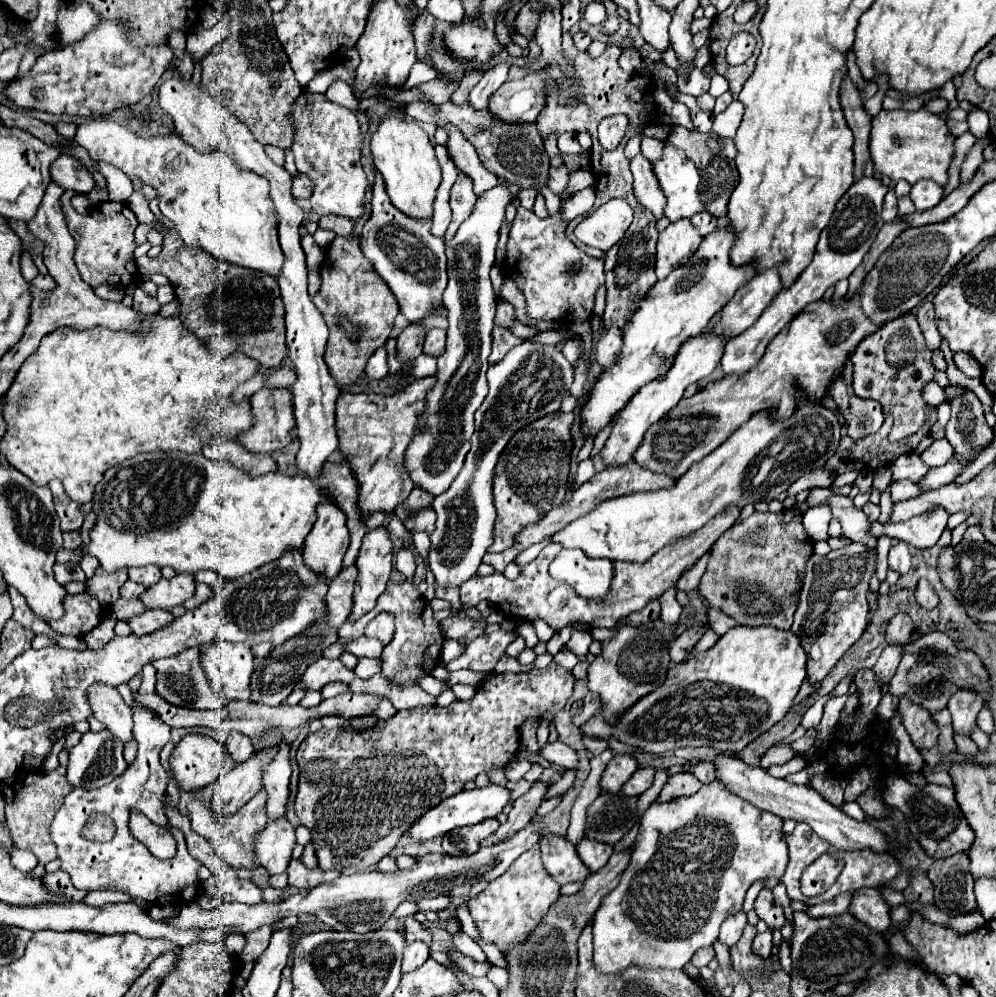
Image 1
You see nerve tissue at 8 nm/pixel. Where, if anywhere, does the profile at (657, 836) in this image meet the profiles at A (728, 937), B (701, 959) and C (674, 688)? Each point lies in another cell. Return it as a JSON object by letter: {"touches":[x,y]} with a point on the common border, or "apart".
{"A":{"touches":[725,919]},"B":{"touches":[698,949]},"C":"apart"}

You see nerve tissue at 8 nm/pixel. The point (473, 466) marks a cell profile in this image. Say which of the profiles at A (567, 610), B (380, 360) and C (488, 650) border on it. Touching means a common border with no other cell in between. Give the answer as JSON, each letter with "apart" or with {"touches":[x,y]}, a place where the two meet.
{"A":{"touches":[467,579]},"B":"apart","C":"apart"}

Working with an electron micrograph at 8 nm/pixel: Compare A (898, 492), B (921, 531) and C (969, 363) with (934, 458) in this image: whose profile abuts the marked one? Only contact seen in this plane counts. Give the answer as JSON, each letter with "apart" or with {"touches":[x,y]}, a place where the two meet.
{"A":"apart","B":"apart","C":"apart"}

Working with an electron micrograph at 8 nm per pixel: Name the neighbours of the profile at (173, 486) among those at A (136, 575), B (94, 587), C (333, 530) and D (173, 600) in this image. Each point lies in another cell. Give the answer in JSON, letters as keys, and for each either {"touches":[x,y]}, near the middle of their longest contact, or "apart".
{"A":{"touches":[145,565]},"B":{"touches":[112,571]},"C":{"touches":[315,520]},"D":{"touches":[184,572]}}

